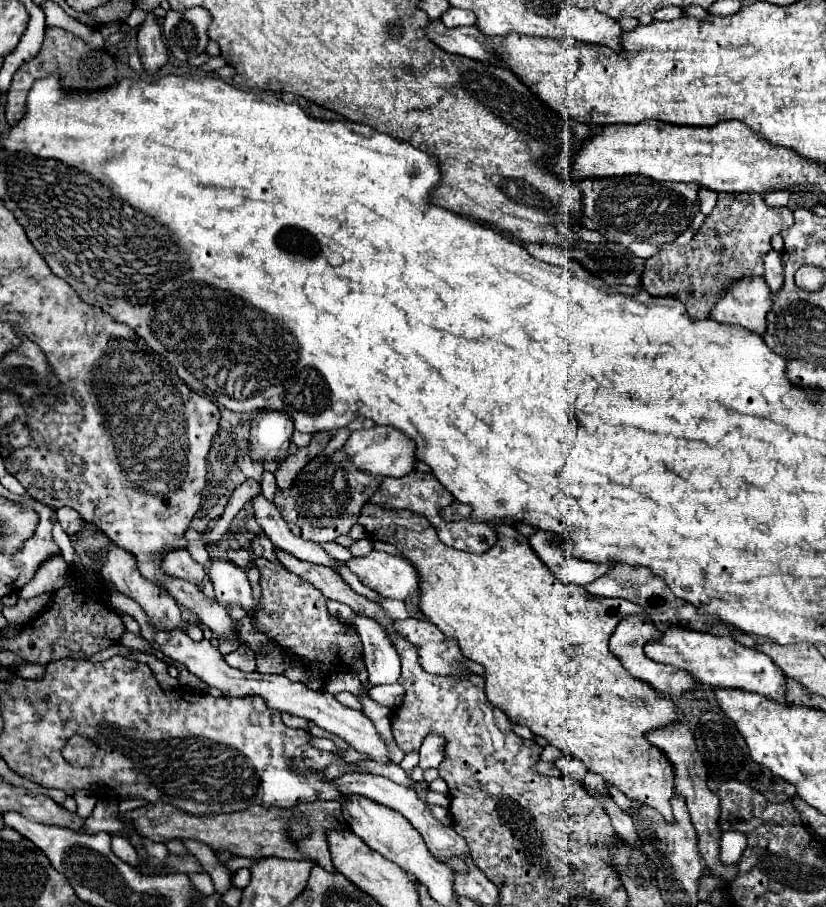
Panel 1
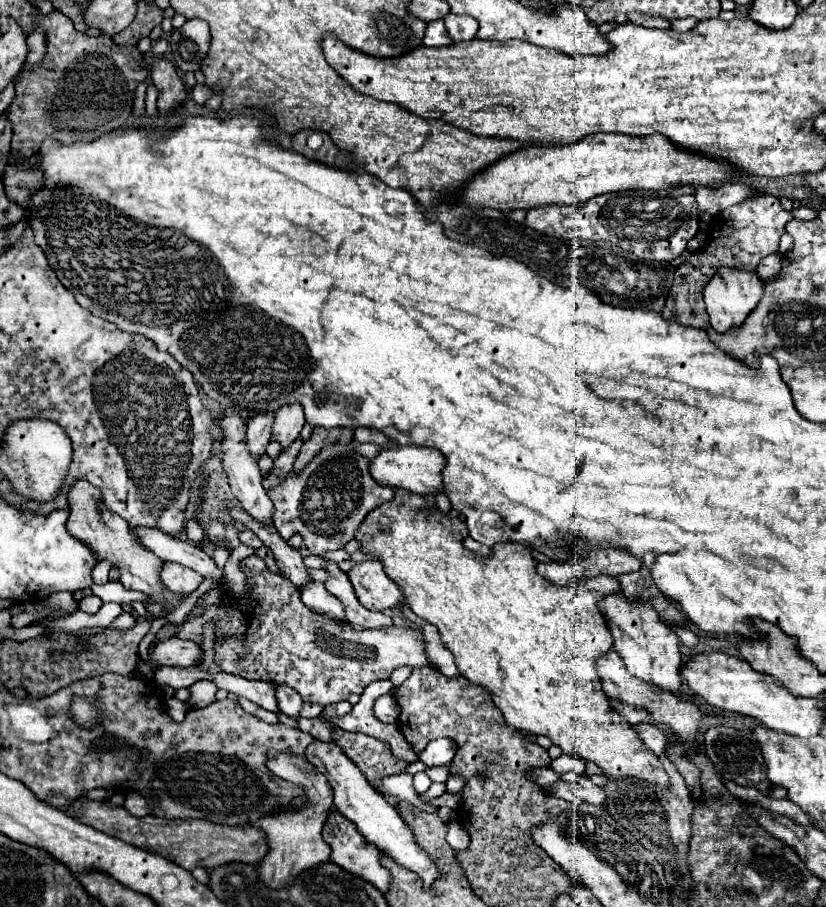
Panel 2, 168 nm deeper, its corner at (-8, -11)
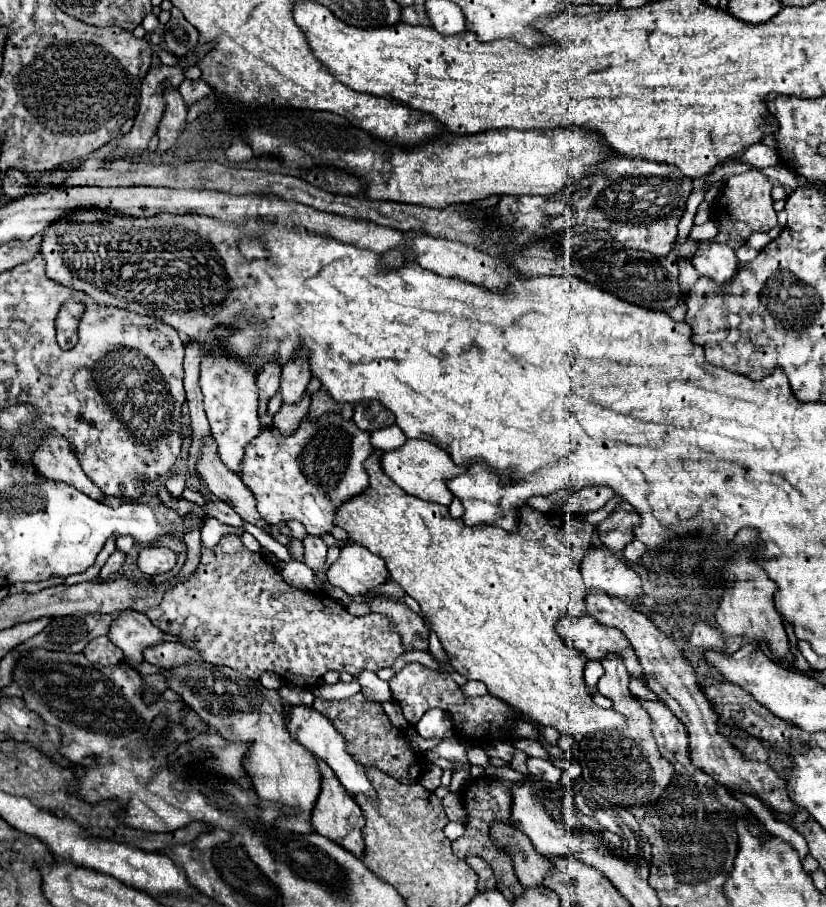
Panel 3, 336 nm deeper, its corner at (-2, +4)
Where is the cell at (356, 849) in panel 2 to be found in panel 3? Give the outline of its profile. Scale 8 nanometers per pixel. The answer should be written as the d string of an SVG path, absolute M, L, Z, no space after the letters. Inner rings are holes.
M318 760L318 768L322 768L322 792L314 804L314 812L312 812L312 826L314 832L330 838L332 842L340 844L342 848L346 848L348 852L356 854L358 858L364 854L364 846L362 846L362 828L364 828L364 816L360 806L354 802L352 796L346 796L346 792L342 792L342 784L338 782L338 778L334 776L334 772L328 768L328 764L324 764L322 760Z

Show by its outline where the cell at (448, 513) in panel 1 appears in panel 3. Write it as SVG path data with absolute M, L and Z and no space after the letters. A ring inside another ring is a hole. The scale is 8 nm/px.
M374 450L374 454L370 454L370 460L366 460L366 472L368 472L368 478L370 478L370 484L366 488L366 492L360 492L358 496L350 498L342 508L338 508L336 512L336 520L334 524L344 528L348 532L348 536L356 542L356 544L362 544L366 546L370 552L378 554L380 558L384 558L386 562L386 568L392 576L392 580L396 584L402 586L402 590L412 596L420 608L422 608L422 614L428 618L432 630L436 632L436 636L440 636L440 644L442 648L446 650L448 654L448 660L452 664L452 668L456 672L460 672L464 678L468 680L480 680L488 686L488 692L494 694L496 698L504 700L506 704L518 708L522 714L530 716L532 720L536 720L538 724L542 726L552 726L552 728L558 728L560 734L568 734L568 736L574 736L574 738L582 738L586 734L594 734L598 730L604 730L604 728L626 728L626 718L614 710L604 710L604 708L598 708L594 702L592 702L592 696L588 694L586 690L586 684L584 684L584 666L586 666L586 656L582 656L582 652L578 652L576 648L568 646L560 636L558 632L554 630L558 618L562 618L564 614L586 614L586 606L584 606L584 592L582 592L582 576L580 576L580 560L584 558L584 554L588 552L590 548L590 540L592 540L592 534L594 534L594 524L586 522L582 518L582 514L578 512L538 512L534 508L530 508L528 504L524 504L520 510L518 510L518 528L512 530L512 532L506 532L498 526L488 526L488 524L480 524L480 526L466 526L462 520L456 520L450 516L448 512L448 506L442 506L442 504L434 504L434 502L426 502L426 500L420 500L416 496L410 496L406 492L402 492L402 488L398 484L394 484L394 480L390 480L382 468L378 468L378 456L382 456L382 450Z

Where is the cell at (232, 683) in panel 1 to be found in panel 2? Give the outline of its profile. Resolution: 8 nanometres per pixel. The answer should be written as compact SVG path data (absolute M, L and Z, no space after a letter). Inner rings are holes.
M170 637L166 641L160 641L154 647L154 653L150 657L156 667L172 665L172 667L194 667L202 659L202 649L198 643Z

